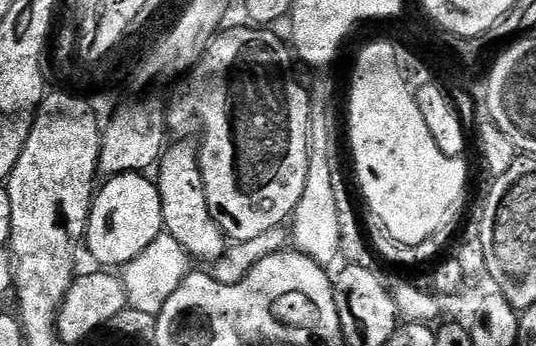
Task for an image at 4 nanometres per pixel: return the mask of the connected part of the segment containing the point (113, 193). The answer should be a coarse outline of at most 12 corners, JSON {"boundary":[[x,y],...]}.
{"boundary":[[114,174],[93,196],[83,246],[121,268],[162,234],[156,181]]}

